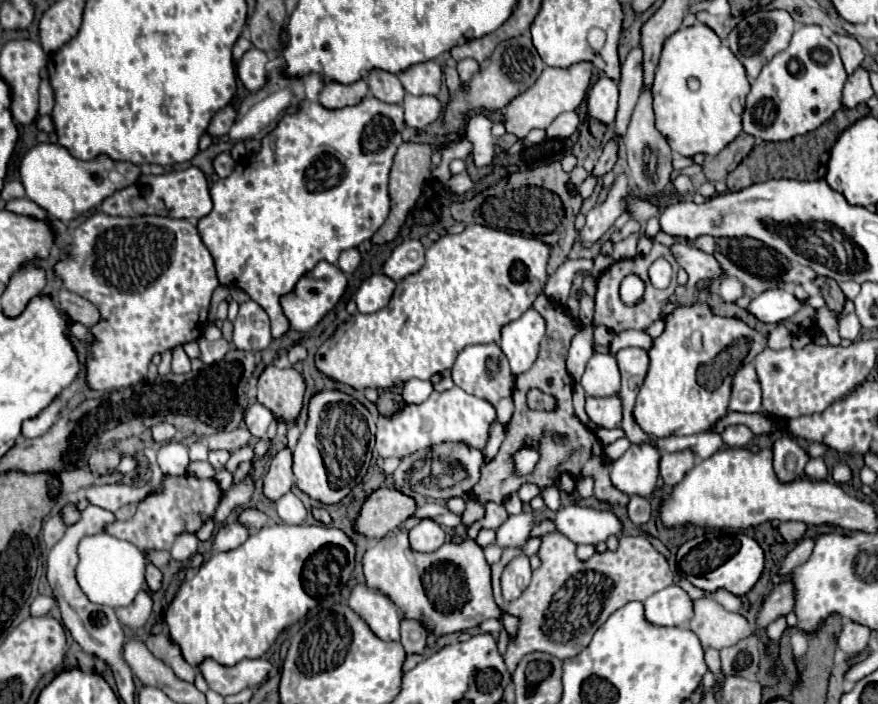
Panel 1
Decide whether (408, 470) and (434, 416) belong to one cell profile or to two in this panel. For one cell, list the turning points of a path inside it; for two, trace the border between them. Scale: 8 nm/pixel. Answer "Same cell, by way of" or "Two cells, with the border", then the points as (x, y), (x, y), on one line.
Two cells, with the border (401, 459), (411, 456), (414, 452), (419, 452), (444, 442), (462, 443), (470, 448), (484, 451)

